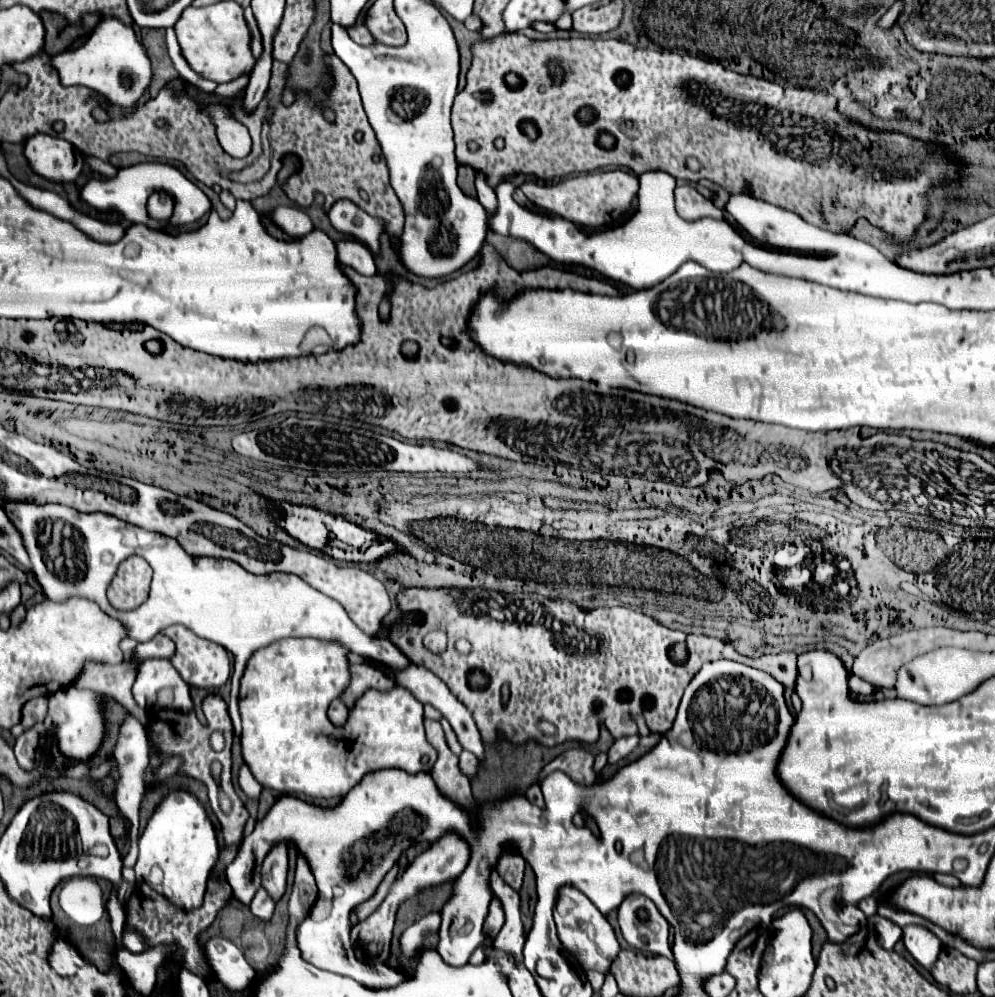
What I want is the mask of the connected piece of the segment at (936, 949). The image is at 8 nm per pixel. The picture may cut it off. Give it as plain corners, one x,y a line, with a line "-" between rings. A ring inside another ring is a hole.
911,926
903,930
903,944
907,948
907,952
925,968
931,970
941,954
941,942
939,938
929,932
927,928
919,928
919,926

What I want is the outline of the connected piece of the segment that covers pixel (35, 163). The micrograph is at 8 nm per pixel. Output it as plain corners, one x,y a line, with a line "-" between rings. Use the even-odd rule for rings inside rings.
33,134
25,144
25,156
35,174
53,182
73,182
81,174
81,152
63,138

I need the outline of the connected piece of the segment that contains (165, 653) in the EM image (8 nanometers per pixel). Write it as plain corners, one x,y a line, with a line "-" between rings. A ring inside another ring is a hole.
157,634
153,640
137,644
131,660
141,664
147,658
167,658
169,660
169,656
173,656
173,654
175,654
175,642
163,634

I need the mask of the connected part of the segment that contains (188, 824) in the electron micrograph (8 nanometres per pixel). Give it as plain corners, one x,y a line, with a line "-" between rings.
171,792
153,812
143,836
139,838
139,856
134,866
136,883
147,881
153,868
163,870
163,882
167,886
165,890
169,892
169,900
183,910
193,910
203,904
209,872
215,862
217,838
203,806
191,794

